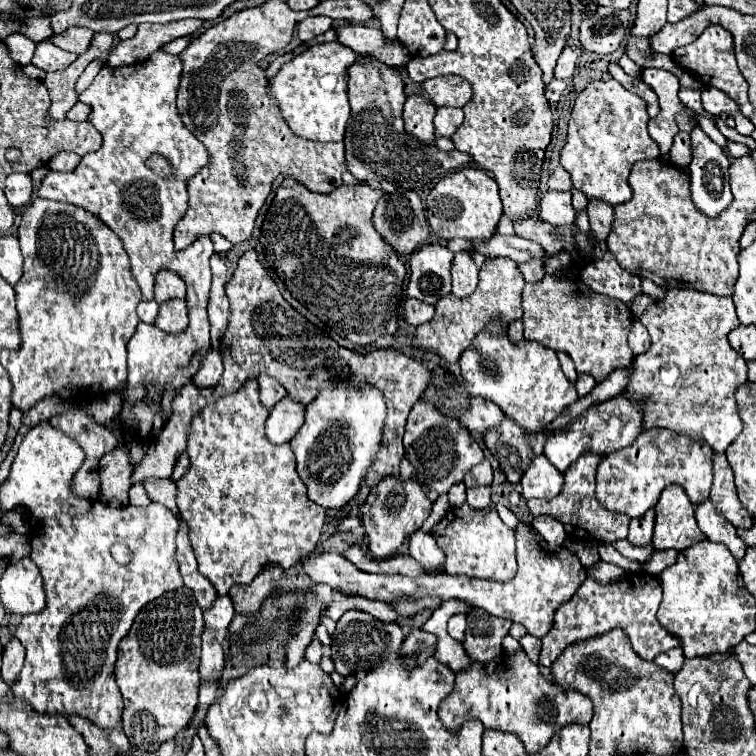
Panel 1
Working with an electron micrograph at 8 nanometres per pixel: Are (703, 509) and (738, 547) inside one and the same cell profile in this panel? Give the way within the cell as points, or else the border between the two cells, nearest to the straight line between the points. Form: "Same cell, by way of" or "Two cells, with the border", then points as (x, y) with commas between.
Same cell, by way of (709, 528)

